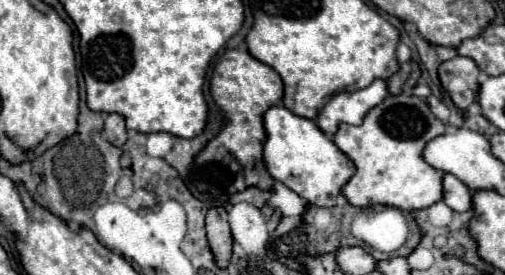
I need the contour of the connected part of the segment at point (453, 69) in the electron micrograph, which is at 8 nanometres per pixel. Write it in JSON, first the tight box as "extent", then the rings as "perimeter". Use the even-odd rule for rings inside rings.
{"extent":[439,57,479,109],"perimeter":[[[453,57],[439,65],[439,81],[459,109],[475,103],[475,89],[479,89],[479,69],[469,57]]]}

